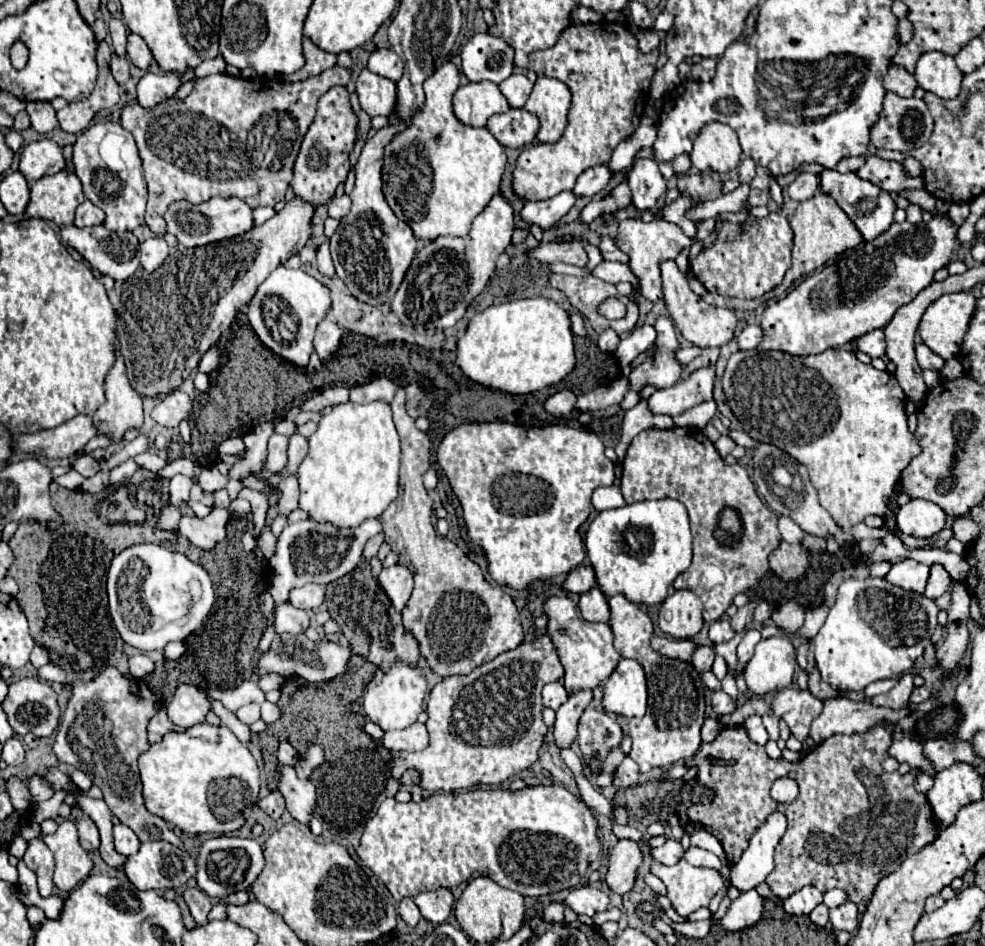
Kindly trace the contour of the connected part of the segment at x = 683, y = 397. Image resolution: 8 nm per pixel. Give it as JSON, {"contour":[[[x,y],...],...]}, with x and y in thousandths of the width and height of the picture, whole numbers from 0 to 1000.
{"contour":[[[727,386],[711,388],[703,392],[696,399],[692,399],[684,409],[668,411],[660,422],[660,434],[662,437],[674,437],[674,439],[688,439],[696,432],[723,422],[723,411],[727,405]]]}

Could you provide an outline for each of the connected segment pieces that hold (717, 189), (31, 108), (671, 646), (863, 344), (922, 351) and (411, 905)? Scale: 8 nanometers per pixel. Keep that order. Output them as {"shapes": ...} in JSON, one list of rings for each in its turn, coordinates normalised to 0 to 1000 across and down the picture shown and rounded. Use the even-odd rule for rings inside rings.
{"shapes":[[[[696,183],[688,187],[688,202],[692,208],[703,208],[705,217],[733,208],[733,191],[713,183]]],[[[26,109],[26,117],[30,122],[32,136],[41,143],[53,138],[59,132],[57,117],[53,115],[51,109]]],[[[662,673],[660,682],[664,684],[664,688],[668,688],[672,695],[678,697],[692,697],[696,701],[701,701],[703,688],[707,686],[707,682],[698,675],[680,675],[680,673]]],[[[887,348],[875,356],[869,358],[869,367],[883,375],[885,379],[889,377],[897,377],[897,371],[899,371],[899,363],[897,363],[897,350],[895,348]]],[[[938,363],[930,365],[930,379],[934,384],[936,390],[946,390],[946,392],[954,392],[954,388],[958,386],[958,379],[952,377],[944,367],[940,367]]],[[[410,948],[404,957],[404,965],[408,967],[408,971],[414,976],[414,978],[422,978],[426,974],[426,963],[422,959],[422,955],[416,950],[416,948]]]]}

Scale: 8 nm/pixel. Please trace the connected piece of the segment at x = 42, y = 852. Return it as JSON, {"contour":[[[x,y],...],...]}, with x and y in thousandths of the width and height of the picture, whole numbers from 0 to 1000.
{"contour":[[[30,887],[28,897],[24,902],[24,912],[39,925],[39,942],[43,948],[51,948],[55,933],[53,933],[53,923],[55,923],[55,906],[51,904],[51,897],[43,887]]]}

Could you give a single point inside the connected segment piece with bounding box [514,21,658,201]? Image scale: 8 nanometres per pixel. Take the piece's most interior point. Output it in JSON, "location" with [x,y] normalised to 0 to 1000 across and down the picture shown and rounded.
{"location":[618,82]}

